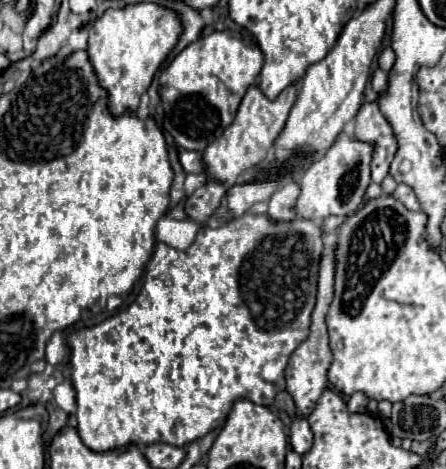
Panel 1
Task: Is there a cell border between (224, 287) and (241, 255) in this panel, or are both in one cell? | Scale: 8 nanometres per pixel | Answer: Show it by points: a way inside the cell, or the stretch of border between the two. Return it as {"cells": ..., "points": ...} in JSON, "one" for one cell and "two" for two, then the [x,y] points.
{"cells":"one","points":[[218,282]]}

